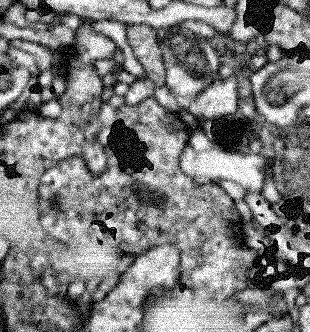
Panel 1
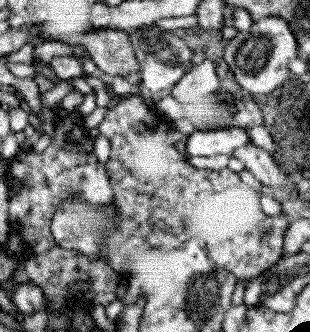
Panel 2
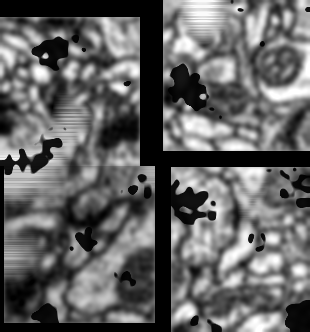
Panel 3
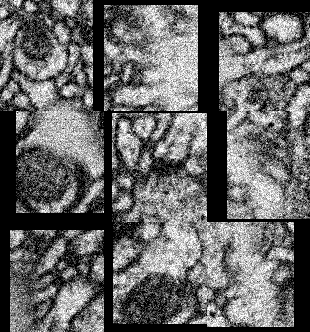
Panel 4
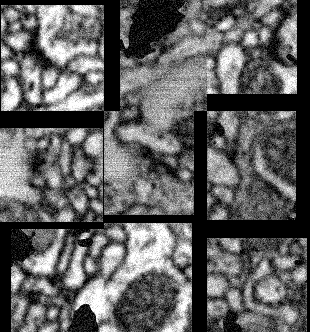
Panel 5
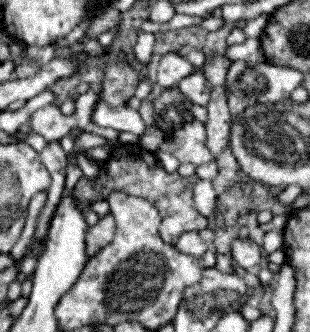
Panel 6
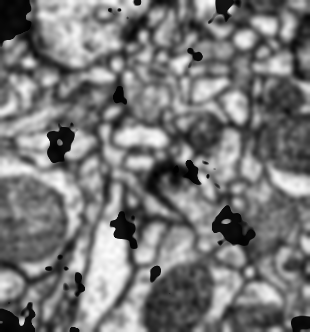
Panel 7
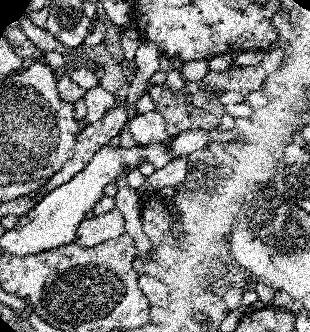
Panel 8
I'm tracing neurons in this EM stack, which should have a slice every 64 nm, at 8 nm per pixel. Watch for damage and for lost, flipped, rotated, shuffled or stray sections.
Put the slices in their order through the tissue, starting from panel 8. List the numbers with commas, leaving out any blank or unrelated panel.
8, 7, 6, 5, 4, 3, 2, 1

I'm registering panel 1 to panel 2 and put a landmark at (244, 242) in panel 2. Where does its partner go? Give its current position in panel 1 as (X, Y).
(216, 265)

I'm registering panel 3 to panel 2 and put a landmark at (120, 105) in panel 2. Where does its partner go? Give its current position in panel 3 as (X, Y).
(116, 94)

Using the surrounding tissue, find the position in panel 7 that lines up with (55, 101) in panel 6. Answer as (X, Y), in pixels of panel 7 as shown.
(89, 123)

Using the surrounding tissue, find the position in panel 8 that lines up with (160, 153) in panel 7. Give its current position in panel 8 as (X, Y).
(163, 167)

